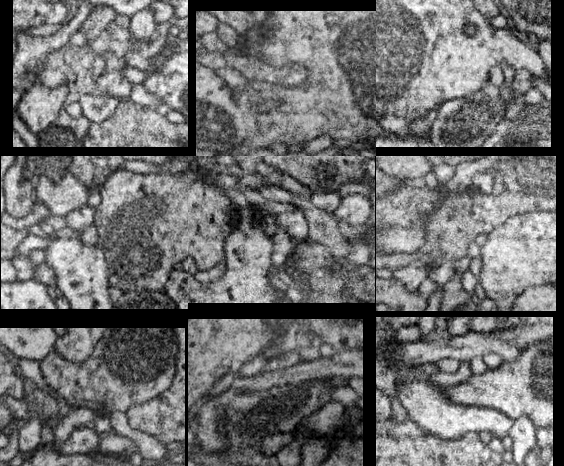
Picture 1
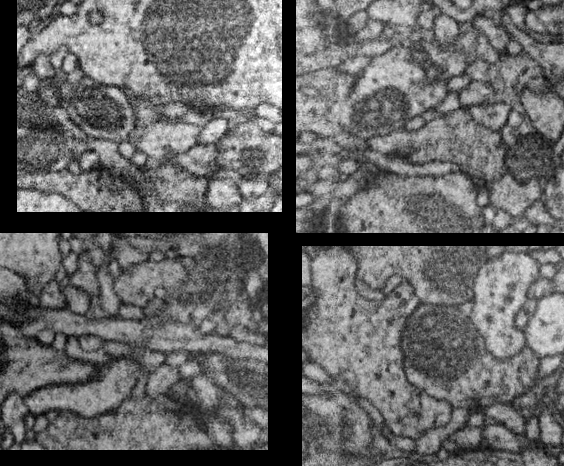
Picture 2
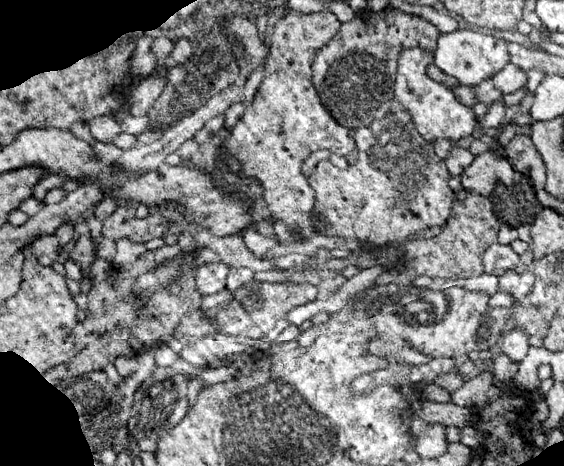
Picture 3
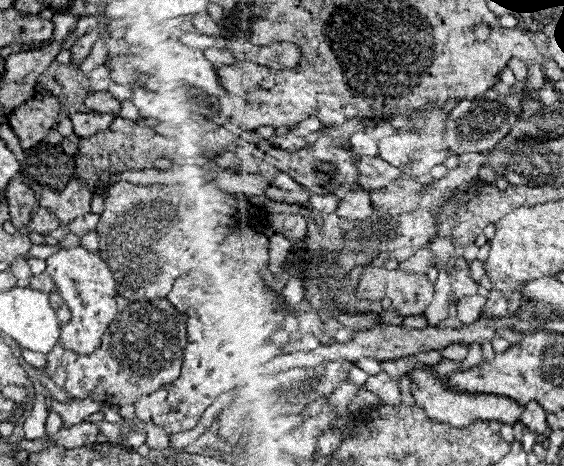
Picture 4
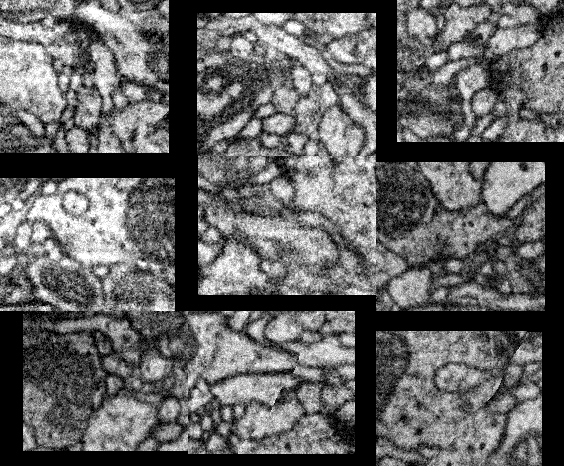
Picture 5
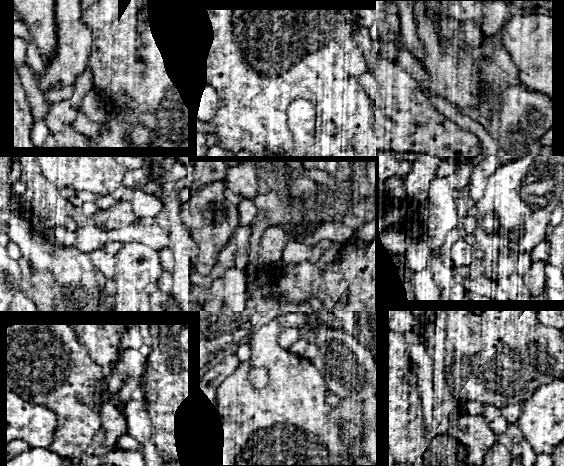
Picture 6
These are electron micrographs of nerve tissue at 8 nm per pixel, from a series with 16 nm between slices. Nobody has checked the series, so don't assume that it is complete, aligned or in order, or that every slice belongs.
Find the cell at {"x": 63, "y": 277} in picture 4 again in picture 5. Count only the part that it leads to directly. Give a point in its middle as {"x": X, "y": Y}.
{"x": 113, "y": 433}

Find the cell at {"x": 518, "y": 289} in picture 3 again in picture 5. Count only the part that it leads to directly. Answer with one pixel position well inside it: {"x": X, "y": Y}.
{"x": 279, "y": 124}

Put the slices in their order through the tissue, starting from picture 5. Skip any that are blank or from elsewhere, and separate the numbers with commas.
5, 6, 4, 2, 1, 3

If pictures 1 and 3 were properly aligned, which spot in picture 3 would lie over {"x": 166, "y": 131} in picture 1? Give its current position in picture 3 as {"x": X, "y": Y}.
{"x": 426, "y": 265}

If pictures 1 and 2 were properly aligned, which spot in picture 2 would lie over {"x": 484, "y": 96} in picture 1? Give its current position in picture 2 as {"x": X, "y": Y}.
{"x": 81, "y": 84}

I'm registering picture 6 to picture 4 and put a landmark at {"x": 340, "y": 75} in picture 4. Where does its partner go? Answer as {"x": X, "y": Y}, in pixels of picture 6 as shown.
{"x": 314, "y": 57}

